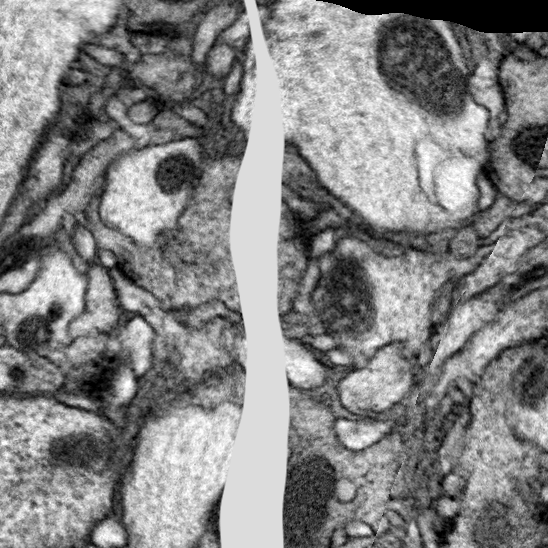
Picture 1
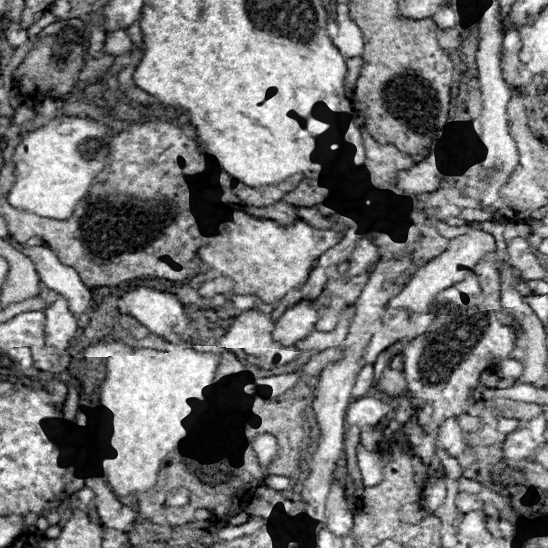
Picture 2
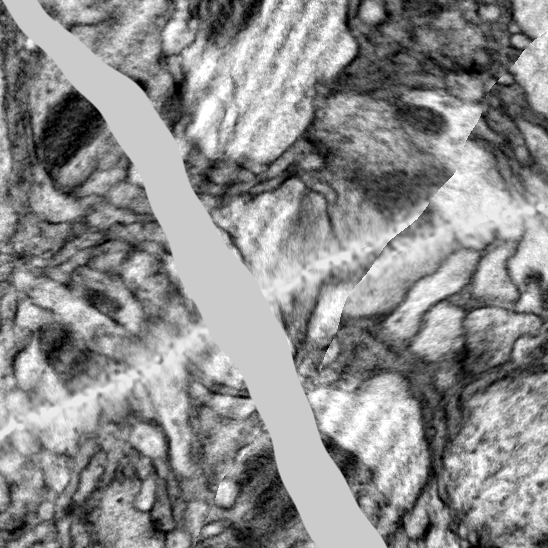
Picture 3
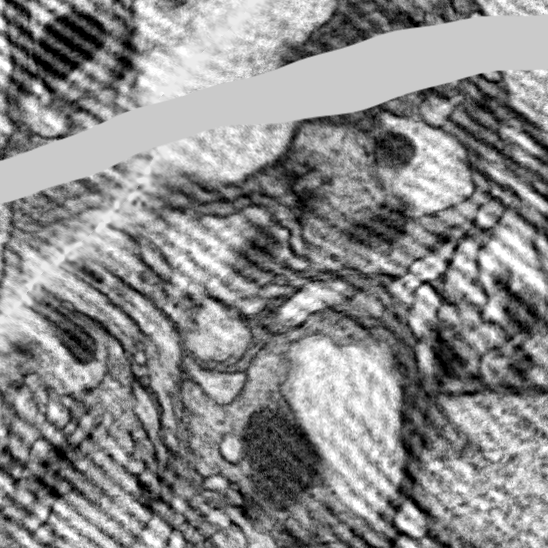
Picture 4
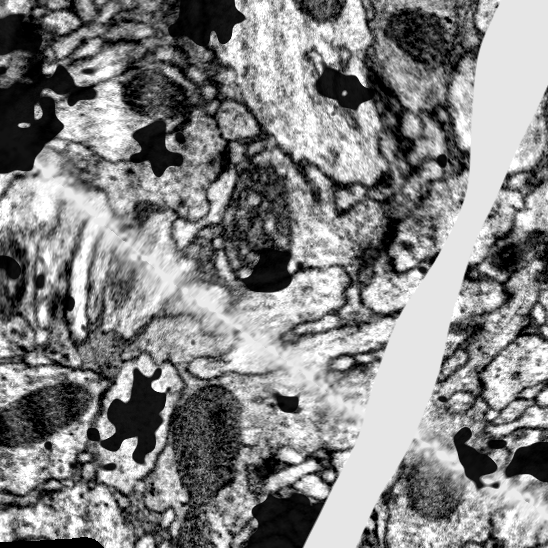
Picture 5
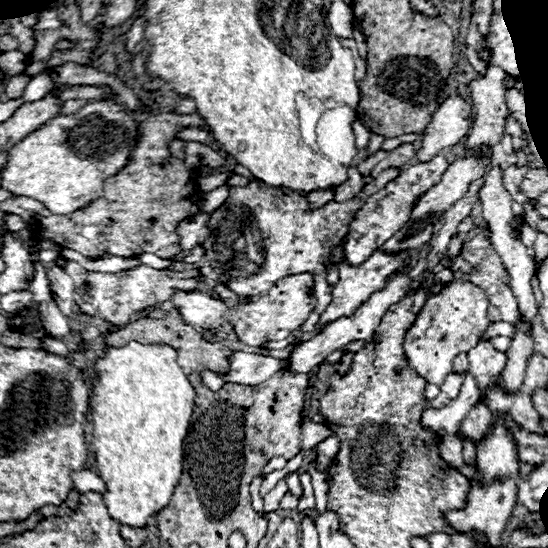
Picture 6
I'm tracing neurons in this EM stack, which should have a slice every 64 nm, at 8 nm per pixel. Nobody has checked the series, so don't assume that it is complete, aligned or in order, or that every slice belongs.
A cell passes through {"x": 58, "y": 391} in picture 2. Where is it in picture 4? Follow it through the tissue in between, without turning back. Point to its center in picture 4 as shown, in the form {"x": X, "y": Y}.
{"x": 454, "y": 385}

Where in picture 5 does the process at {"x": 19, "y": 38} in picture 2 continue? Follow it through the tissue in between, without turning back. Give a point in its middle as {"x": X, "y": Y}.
{"x": 60, "y": 1}

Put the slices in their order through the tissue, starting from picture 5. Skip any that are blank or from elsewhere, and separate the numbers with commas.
5, 6, 1, 4, 3, 2

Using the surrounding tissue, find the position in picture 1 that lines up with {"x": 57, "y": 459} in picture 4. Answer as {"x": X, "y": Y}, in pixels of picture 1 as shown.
{"x": 541, "y": 519}

